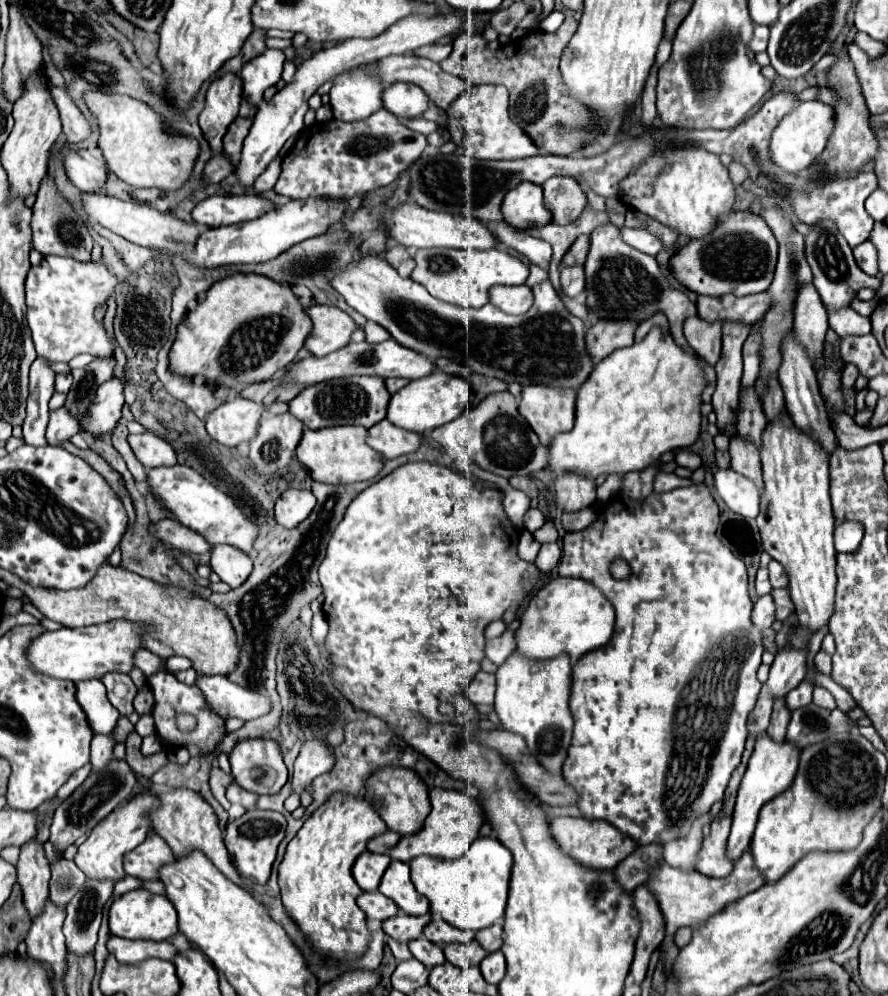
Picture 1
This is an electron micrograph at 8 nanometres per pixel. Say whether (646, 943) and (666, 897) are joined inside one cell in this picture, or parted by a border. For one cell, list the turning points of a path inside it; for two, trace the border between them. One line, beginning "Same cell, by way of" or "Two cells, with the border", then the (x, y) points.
Two cells, with the border (644, 885), (655, 897), (664, 918), (665, 937), (660, 945), (660, 950)

